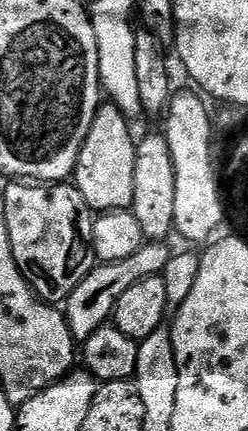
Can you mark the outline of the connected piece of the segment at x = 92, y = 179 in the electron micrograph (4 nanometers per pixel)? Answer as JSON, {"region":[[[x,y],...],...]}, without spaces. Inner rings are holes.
{"region":[[[110,101],[96,111],[90,131],[78,153],[74,186],[82,193],[86,205],[96,213],[126,211],[134,201],[134,161],[137,140],[132,139],[129,120]]]}

